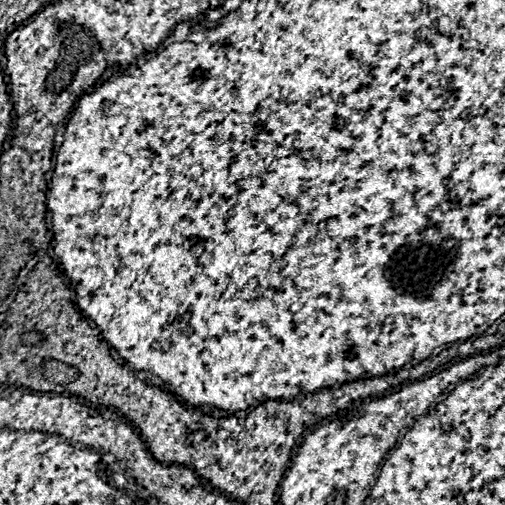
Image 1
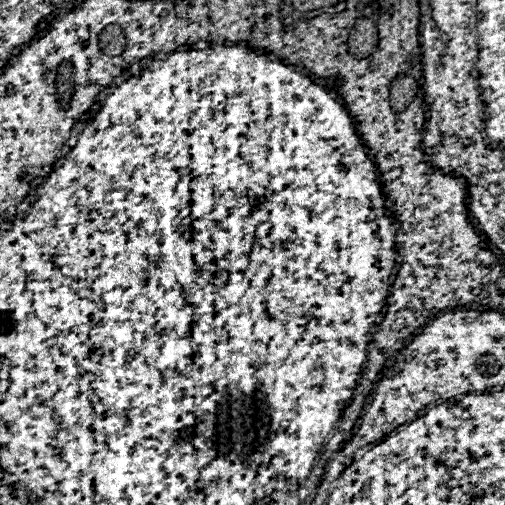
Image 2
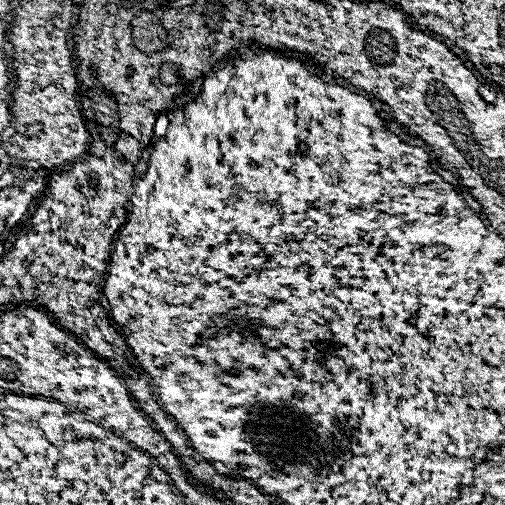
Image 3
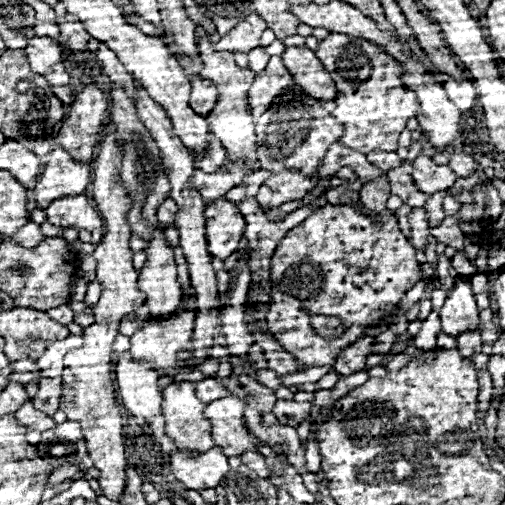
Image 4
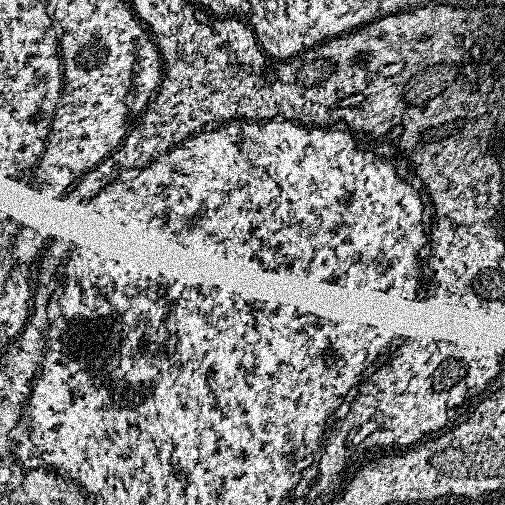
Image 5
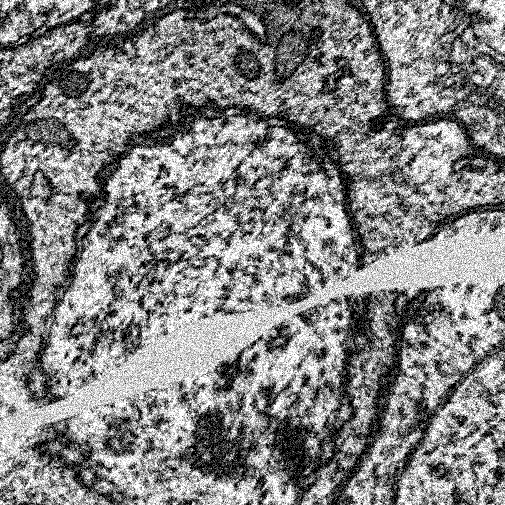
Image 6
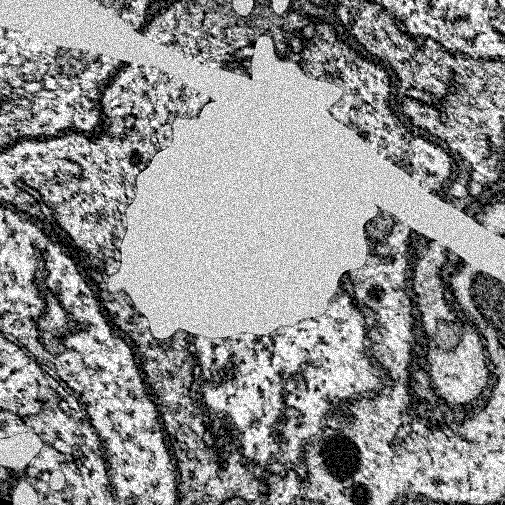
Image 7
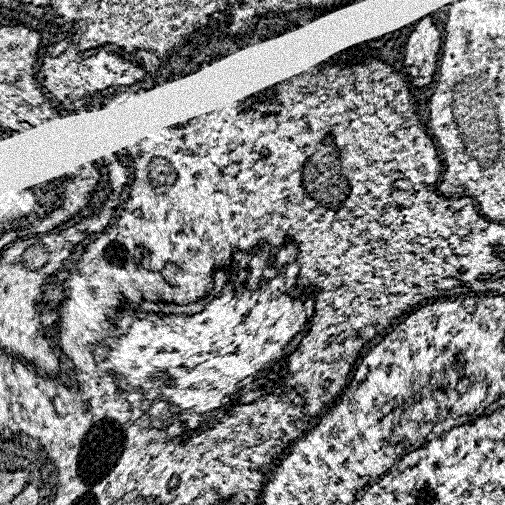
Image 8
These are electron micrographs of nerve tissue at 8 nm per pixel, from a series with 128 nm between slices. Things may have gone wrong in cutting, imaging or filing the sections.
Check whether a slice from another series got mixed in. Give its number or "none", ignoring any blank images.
4

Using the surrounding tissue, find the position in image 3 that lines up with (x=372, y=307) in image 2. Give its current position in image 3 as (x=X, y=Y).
(x=114, y=314)

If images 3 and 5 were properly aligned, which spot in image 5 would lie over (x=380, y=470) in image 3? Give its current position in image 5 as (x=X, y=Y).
(x=88, y=434)

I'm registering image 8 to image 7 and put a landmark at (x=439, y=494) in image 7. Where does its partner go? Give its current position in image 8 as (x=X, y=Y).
(x=1, y=446)

